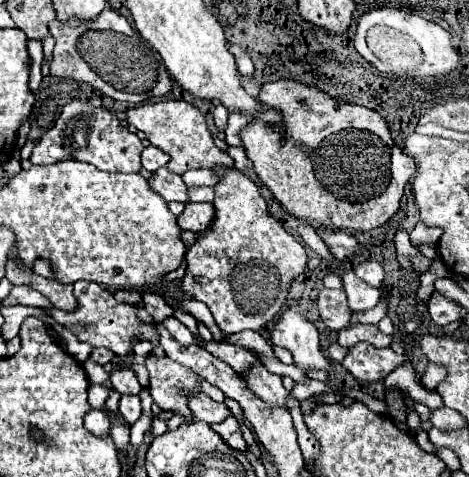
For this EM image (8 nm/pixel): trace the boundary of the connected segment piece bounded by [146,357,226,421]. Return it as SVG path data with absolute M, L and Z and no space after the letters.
M162 357L162 359L146 359L146 369L150 373L150 393L162 411L172 411L174 415L182 415L188 421L194 419L194 413L188 407L188 397L204 393L210 399L222 403L226 397L212 383L204 381L192 369Z

